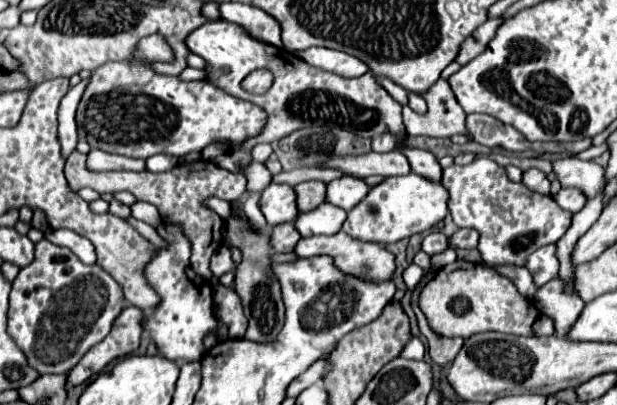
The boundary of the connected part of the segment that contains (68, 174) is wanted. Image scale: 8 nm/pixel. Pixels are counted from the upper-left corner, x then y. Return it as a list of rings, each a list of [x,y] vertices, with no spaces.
[[[73,150],[71,156],[67,158],[67,166],[65,166],[65,178],[67,184],[73,192],[79,192],[81,188],[92,188],[97,190],[99,194],[116,193],[121,190],[131,192],[137,200],[149,202],[153,204],[159,214],[161,220],[165,224],[177,224],[185,230],[187,240],[191,242],[191,268],[195,274],[203,276],[205,280],[211,278],[209,272],[209,258],[213,256],[213,252],[221,246],[221,218],[217,214],[213,214],[211,210],[207,210],[203,206],[203,200],[209,196],[217,196],[223,200],[239,200],[245,192],[245,184],[247,180],[243,176],[231,174],[219,166],[215,166],[213,162],[195,162],[195,166],[177,166],[169,172],[161,172],[161,174],[153,174],[153,172],[89,172],[85,168],[85,160],[87,156]]]

